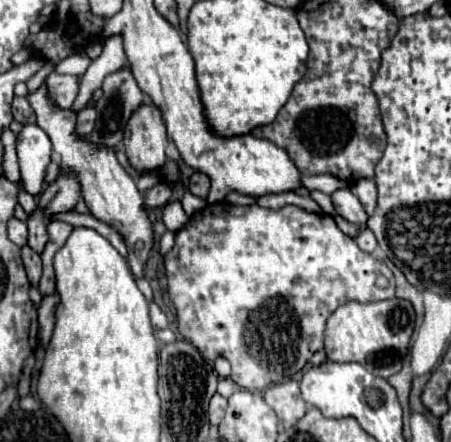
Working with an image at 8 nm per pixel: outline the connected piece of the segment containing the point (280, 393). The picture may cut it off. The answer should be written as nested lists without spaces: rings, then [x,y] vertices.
[[[287,380],[287,382],[267,388],[265,402],[277,412],[279,420],[285,426],[293,426],[307,410],[307,404],[301,398],[301,390],[299,390],[297,380]]]

